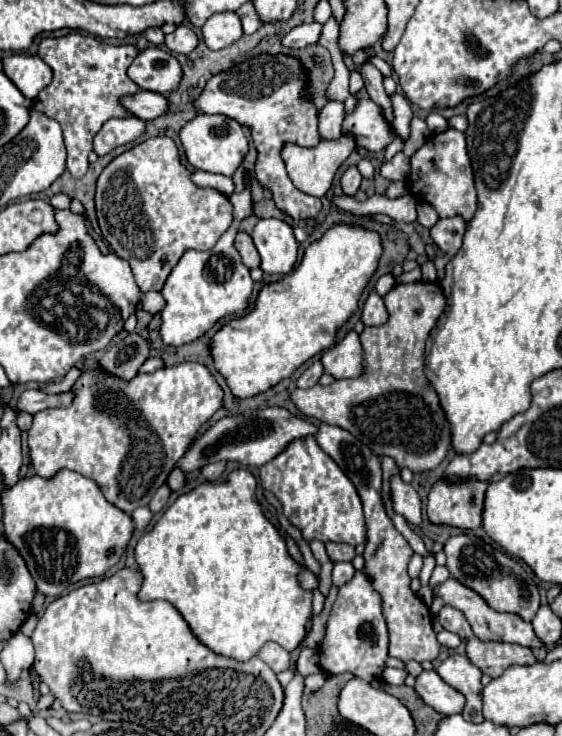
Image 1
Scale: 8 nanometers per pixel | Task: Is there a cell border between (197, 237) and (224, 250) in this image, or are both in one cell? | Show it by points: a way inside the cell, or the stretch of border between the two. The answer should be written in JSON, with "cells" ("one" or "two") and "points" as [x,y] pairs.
{"cells":"two","points":[[173,269],[181,260],[186,250],[210,251],[222,237],[222,234],[225,234],[233,224],[235,220],[233,211]]}

